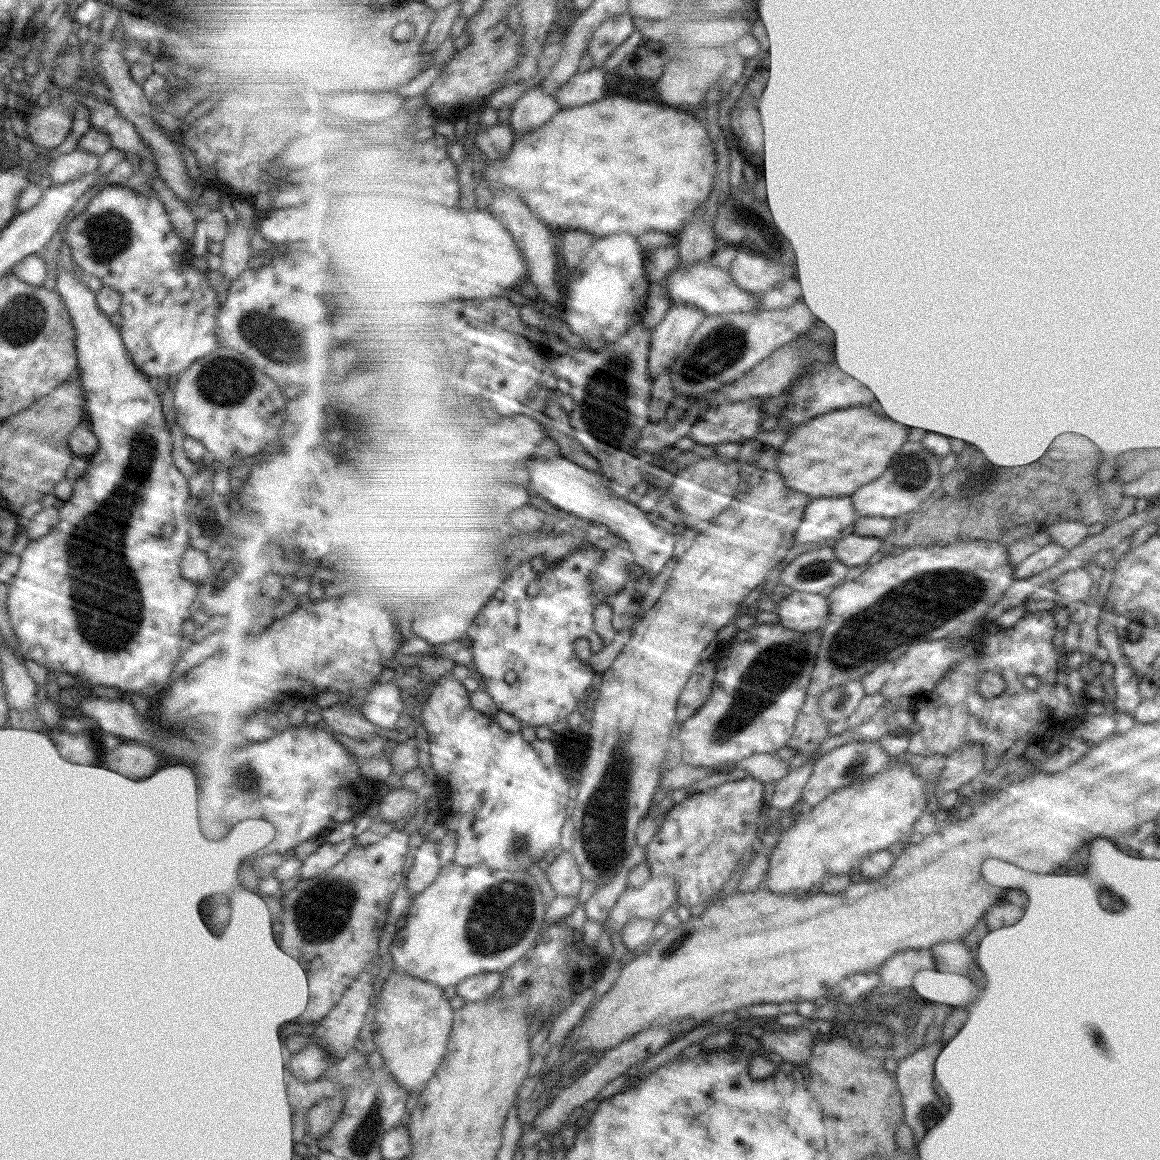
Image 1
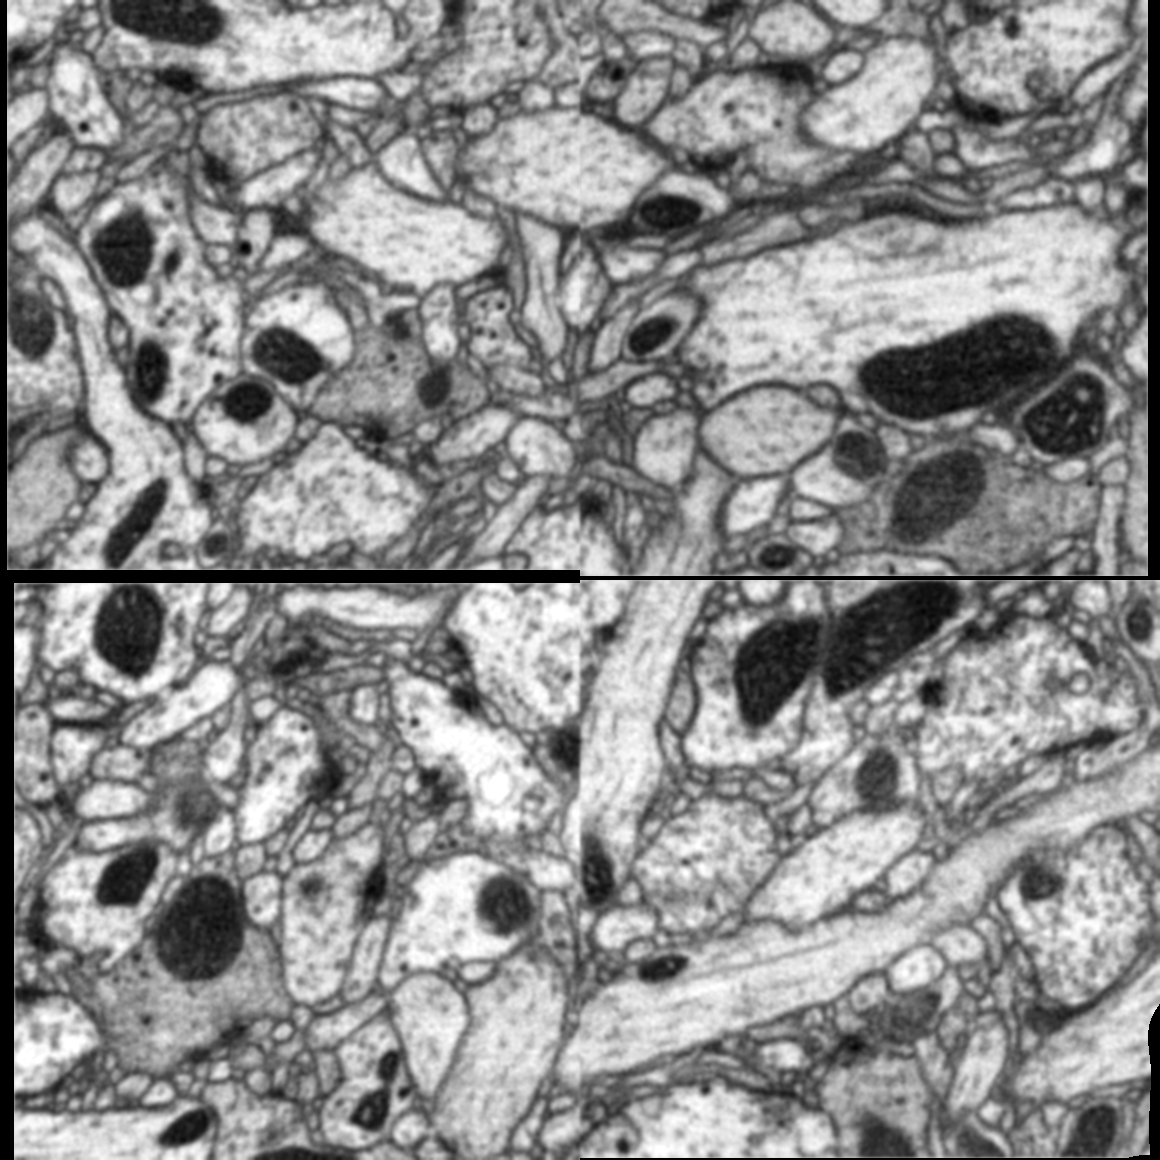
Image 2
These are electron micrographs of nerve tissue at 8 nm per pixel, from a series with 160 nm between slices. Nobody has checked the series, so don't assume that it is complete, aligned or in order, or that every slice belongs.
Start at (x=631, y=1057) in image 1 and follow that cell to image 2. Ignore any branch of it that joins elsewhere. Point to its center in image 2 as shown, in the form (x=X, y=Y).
(x=563, y=1129)

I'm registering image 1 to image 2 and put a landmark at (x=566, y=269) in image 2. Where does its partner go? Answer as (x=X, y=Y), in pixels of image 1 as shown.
(x=574, y=284)

